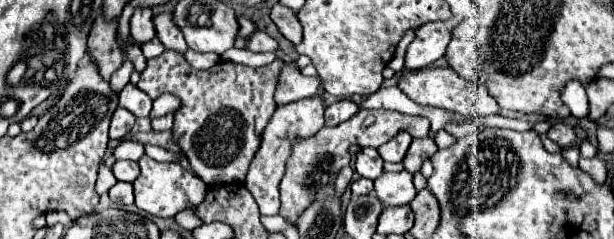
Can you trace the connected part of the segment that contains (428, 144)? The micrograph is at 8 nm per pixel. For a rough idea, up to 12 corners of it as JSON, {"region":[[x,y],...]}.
{"region":[[430,137],[414,139],[406,157],[408,173],[420,171],[422,161],[438,147]]}

